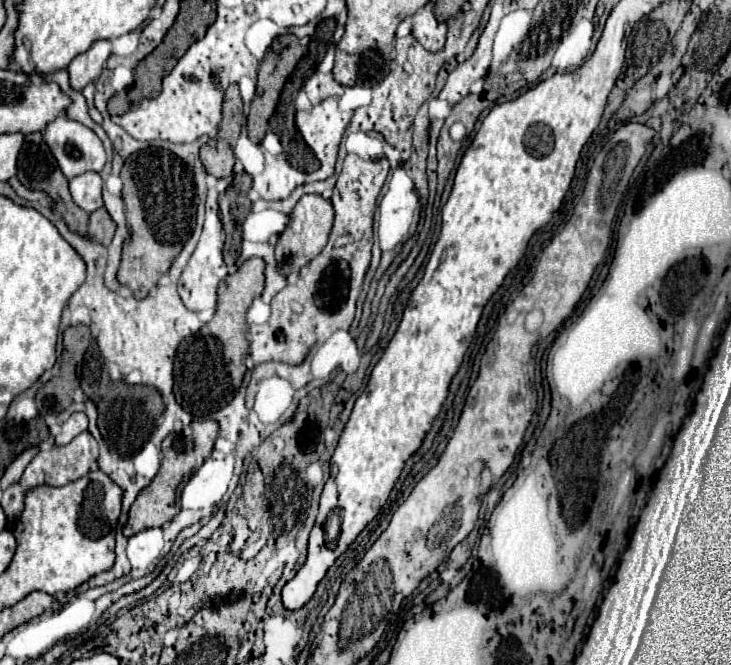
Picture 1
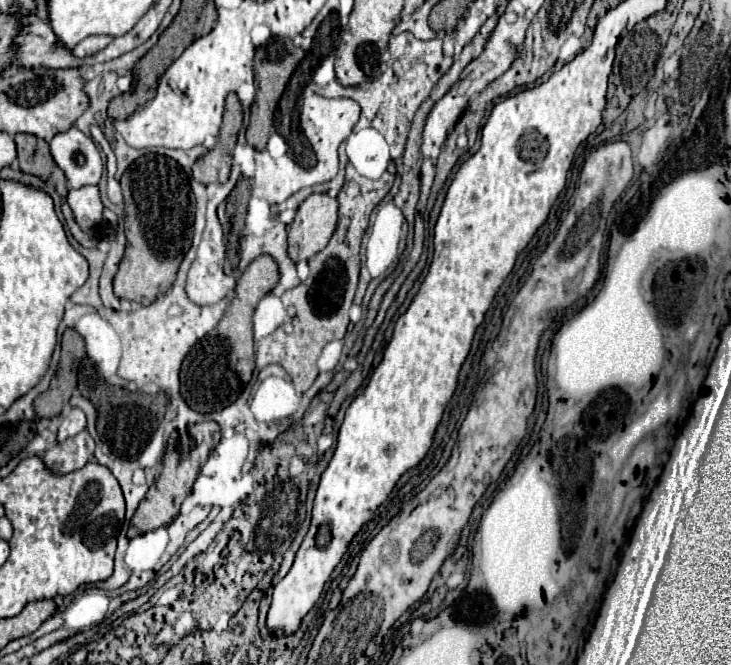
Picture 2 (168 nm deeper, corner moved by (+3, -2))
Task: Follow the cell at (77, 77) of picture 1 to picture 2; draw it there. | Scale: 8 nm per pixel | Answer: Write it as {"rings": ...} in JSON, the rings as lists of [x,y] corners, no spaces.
{"rings":[[[88,36],[88,38],[84,38],[84,40],[72,50],[72,56],[74,56],[74,58],[94,56],[96,52],[104,50],[110,42],[112,42],[110,36]]]}

